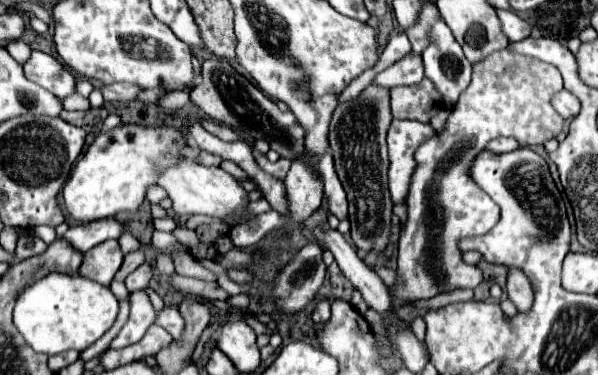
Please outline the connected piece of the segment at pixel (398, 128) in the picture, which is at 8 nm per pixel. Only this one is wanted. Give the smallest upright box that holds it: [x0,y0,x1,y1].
[388,120,436,204]

